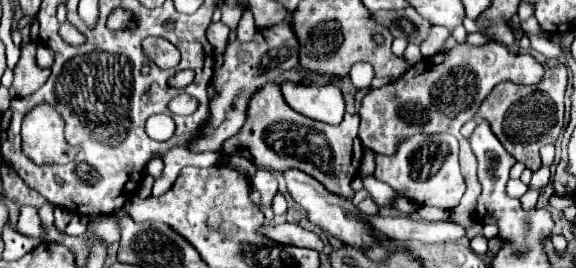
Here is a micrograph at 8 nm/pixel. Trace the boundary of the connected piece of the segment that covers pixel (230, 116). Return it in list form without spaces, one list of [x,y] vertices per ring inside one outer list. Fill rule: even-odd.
[[[289,21],[257,31],[253,41],[249,43],[231,41],[227,45],[225,63],[213,75],[213,83],[215,87],[219,87],[219,95],[215,95],[215,99],[211,101],[211,123],[203,127],[203,135],[199,137],[199,143],[193,143],[195,153],[219,151],[223,141],[233,137],[243,127],[251,97],[271,79],[277,79],[283,71],[297,67],[297,47],[299,43],[295,43],[295,33],[291,33]]]

